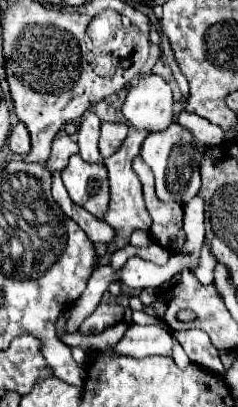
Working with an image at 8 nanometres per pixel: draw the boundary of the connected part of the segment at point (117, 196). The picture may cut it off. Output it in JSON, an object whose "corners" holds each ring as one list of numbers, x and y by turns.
{"corners":[[131,130,127,140,123,142,121,150,115,152,113,156,109,156,109,158,103,158,103,166,107,168,107,180,109,180,109,190,111,190,111,202,109,202,107,214,103,214,101,220,115,230,115,238,107,244,107,252,105,252,105,256,99,258,95,268,107,266,111,262,111,254,129,244,129,236,131,236,133,230,149,230,151,228,151,216,147,214,147,208,145,208,145,202,143,202,141,182,131,168,133,158,139,156,139,150,141,150,141,144,143,144,145,136,147,136,147,132,143,132,143,130]]}

